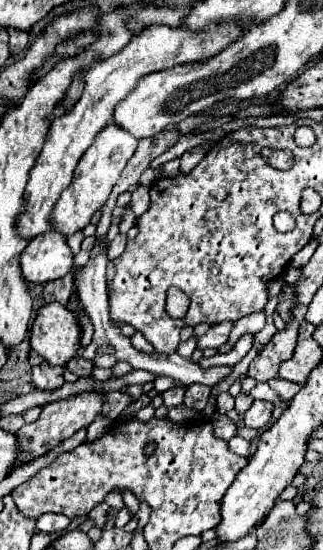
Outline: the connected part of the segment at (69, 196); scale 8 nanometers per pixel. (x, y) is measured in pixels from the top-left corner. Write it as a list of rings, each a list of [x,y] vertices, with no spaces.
[[[115,125],[105,127],[97,135],[95,143],[81,157],[81,161],[75,169],[71,187],[67,187],[67,191],[63,191],[63,195],[55,203],[53,213],[51,213],[51,227],[65,237],[71,237],[73,233],[87,227],[93,213],[105,205],[105,201],[107,201],[113,185],[117,183],[123,167],[127,165],[127,161],[135,153],[135,147],[137,147],[135,137],[127,135],[127,131],[123,131],[121,127],[115,127]]]

